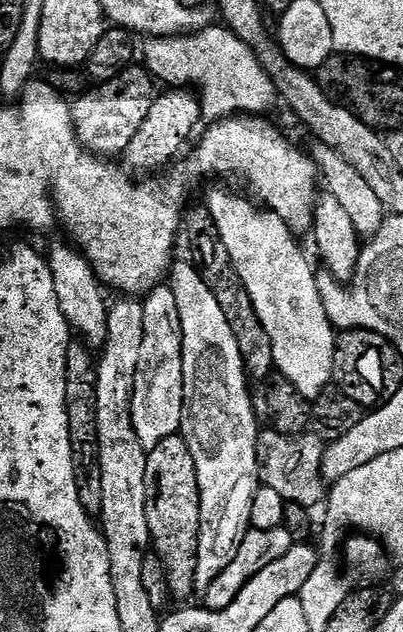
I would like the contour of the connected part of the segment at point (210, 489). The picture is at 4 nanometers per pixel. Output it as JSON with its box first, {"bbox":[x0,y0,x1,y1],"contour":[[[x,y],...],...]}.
{"bbox":[168,262,260,593],"contour":[[[175,262],[168,272],[168,285],[176,297],[182,330],[182,364],[184,365],[184,405],[182,406],[182,440],[192,453],[196,465],[198,492],[200,493],[200,533],[198,534],[198,564],[194,590],[205,593],[208,585],[232,565],[232,557],[240,549],[246,532],[251,530],[252,497],[258,492],[260,482],[257,465],[257,437],[260,430],[254,403],[250,400],[250,387],[246,366],[236,345],[236,333],[224,317],[224,309],[216,301],[212,289],[204,285],[204,277],[193,262]]]}

